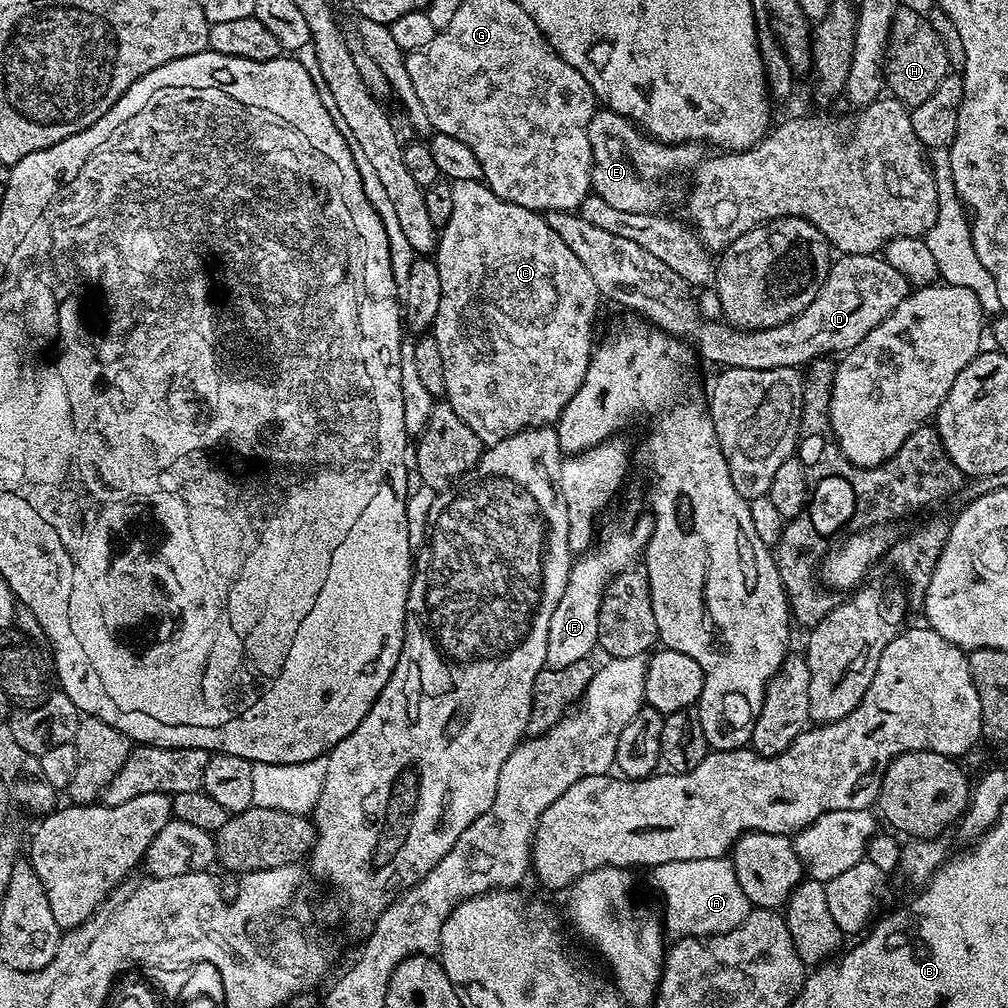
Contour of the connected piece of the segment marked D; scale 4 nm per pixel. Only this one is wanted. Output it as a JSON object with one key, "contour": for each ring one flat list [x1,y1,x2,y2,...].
{"contour":[[837,255,833,259,832,269,828,271,822,290,818,290,814,302,810,302,810,306,806,306,802,314,798,314,793,320,787,320,785,324,758,332,740,332,737,328,724,332,724,356,716,356,712,364,721,369,770,370,768,364,778,364,781,368,799,369,800,364,808,364,819,356,828,356,831,352,843,354,854,346,858,346,858,342,862,342,862,338,866,338,866,334,870,334,874,326,882,323,894,310,898,310,898,306,902,306,902,302,908,297,909,291,908,280,902,274,898,274,898,270,894,270,894,266,890,266,890,262,886,262,883,255]]}

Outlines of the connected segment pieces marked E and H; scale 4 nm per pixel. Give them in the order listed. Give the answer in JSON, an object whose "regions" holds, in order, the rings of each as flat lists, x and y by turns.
{"regions":[[[601,107,590,118,588,127,592,151,592,192,614,210,630,210,634,214,659,213,668,192,668,180,684,166,683,144,661,144,640,131,622,114]],[[900,6,892,18,889,30,887,59,884,62,883,83,895,99,907,104,909,109,922,106,938,87,938,82,950,74,948,51,938,38,938,30,930,26,927,15,922,11]]]}

